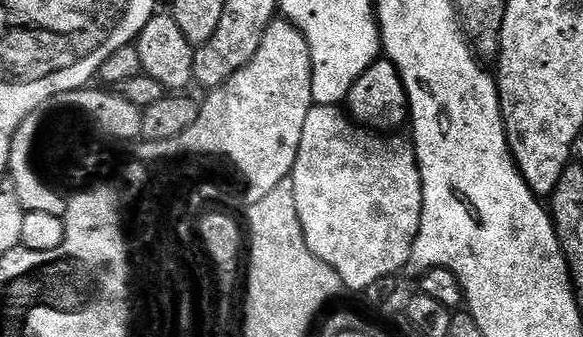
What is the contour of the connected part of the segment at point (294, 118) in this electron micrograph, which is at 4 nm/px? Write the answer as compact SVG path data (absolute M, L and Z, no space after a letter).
M277 18L270 26L266 38L262 38L262 46L258 46L258 54L254 54L254 58L250 58L248 65L242 70L238 70L238 74L234 74L234 78L230 78L222 86L211 89L205 96L208 97L206 97L205 100L203 98L200 104L198 118L195 119L192 126L186 128L185 132L182 133L182 138L178 144L163 144L162 146L158 146L155 143L149 143L146 148L147 152L150 154L159 154L170 150L175 151L178 146L180 148L191 148L197 151L203 149L204 152L227 152L232 156L232 159L240 162L241 168L244 168L244 170L248 172L249 180L252 182L251 201L266 198L266 194L270 194L270 190L274 190L274 186L278 186L278 182L282 182L291 177L292 167L298 158L298 146L302 146L302 130L306 127L306 114L310 114L310 110L314 107L312 102L312 59L310 58L310 46L306 42L306 38L291 20L287 18Z

